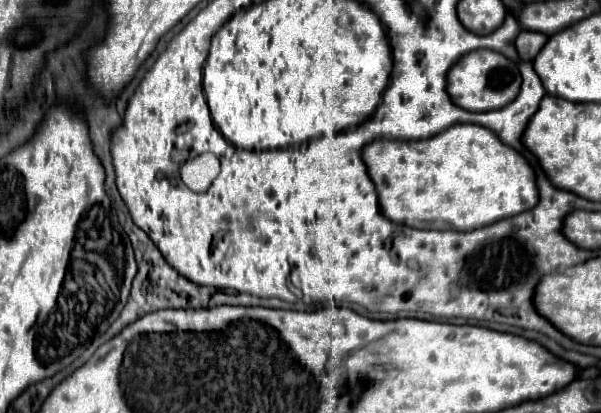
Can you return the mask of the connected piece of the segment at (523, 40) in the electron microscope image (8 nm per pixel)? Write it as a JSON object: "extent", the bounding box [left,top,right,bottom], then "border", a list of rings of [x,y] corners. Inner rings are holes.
{"extent":[516,31,548,61],"border":[[[520,31],[516,39],[516,49],[522,61],[534,61],[534,57],[540,53],[540,47],[548,41],[546,35],[540,35],[536,31]]]}

